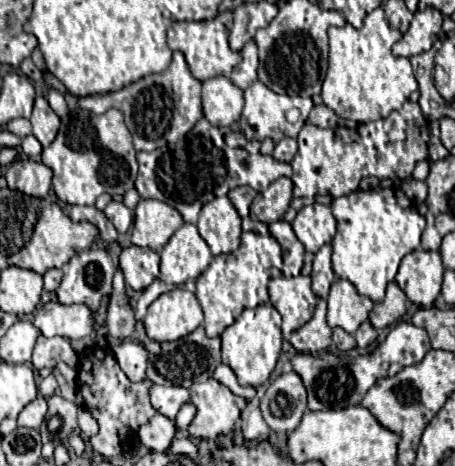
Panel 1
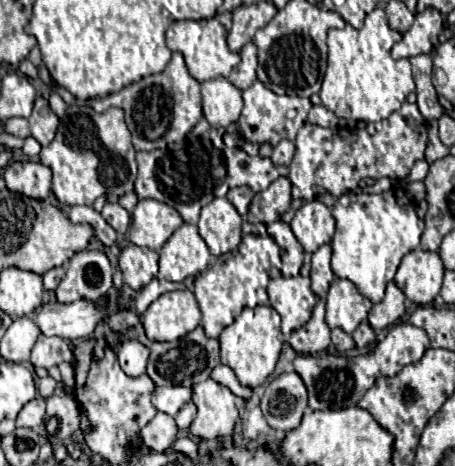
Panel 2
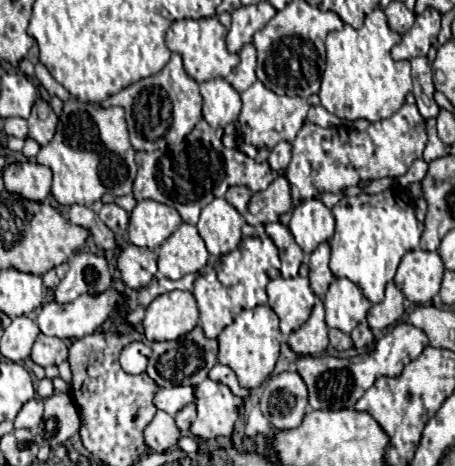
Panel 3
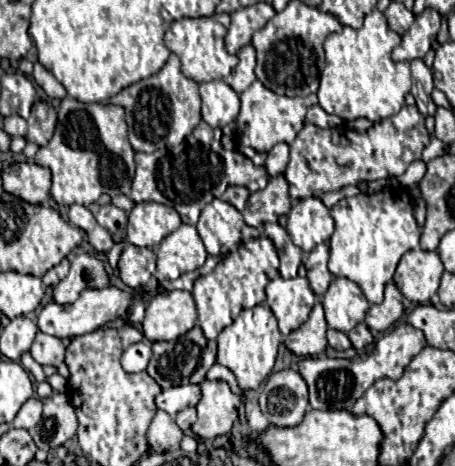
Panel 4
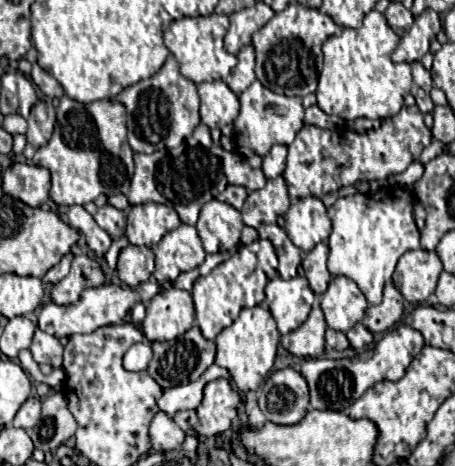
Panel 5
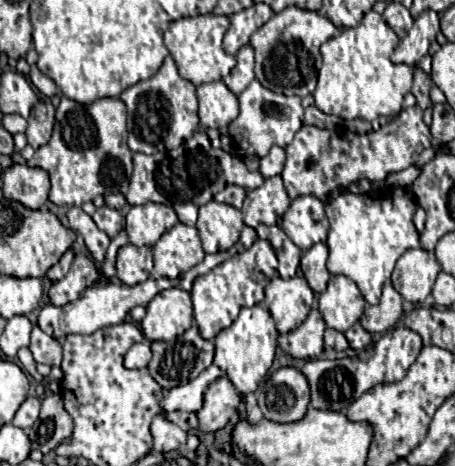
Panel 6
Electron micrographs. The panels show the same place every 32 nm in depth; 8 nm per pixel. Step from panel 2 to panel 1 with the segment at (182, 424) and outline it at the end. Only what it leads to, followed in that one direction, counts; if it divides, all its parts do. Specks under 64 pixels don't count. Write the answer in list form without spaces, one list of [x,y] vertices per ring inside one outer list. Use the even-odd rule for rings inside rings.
[[[188,402],[188,404],[184,404],[184,408],[182,408],[182,410],[180,410],[180,414],[178,414],[178,426],[180,426],[180,428],[187,428],[195,414],[195,406],[192,406],[190,402]]]

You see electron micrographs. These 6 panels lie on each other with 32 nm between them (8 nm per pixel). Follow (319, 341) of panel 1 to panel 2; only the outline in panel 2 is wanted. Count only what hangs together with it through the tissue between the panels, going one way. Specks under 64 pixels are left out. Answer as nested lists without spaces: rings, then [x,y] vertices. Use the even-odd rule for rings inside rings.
[[[318,300],[312,318],[302,328],[292,332],[288,342],[298,354],[318,354],[330,346],[330,328],[324,320],[324,312],[326,304],[324,300]]]

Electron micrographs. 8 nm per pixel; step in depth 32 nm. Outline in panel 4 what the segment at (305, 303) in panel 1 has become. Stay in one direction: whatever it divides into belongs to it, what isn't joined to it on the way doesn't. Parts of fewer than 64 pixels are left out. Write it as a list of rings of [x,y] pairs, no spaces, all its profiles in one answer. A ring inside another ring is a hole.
[[[274,278],[266,286],[266,304],[278,318],[280,332],[288,336],[292,330],[300,328],[304,320],[308,320],[310,310],[316,302],[314,292],[308,286],[306,278]]]

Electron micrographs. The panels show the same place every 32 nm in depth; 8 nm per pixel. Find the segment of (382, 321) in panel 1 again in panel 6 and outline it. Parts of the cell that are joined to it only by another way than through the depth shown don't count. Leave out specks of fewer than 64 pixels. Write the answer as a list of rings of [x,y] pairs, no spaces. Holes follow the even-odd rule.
[[[388,280],[382,290],[382,300],[376,306],[366,306],[360,324],[368,332],[386,332],[392,328],[402,316],[402,296],[396,292],[392,282]]]

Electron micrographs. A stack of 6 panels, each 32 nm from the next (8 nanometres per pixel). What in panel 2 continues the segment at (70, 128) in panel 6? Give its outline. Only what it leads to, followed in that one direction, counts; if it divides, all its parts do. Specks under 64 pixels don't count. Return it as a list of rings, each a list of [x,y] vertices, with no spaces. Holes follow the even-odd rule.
[[[76,102],[74,106],[68,106],[66,118],[62,120],[62,124],[58,128],[56,138],[50,142],[50,146],[42,148],[40,162],[52,168],[52,172],[54,172],[52,192],[62,204],[92,206],[94,200],[102,194],[122,196],[122,194],[134,190],[134,180],[136,180],[136,172],[138,172],[134,154],[136,154],[136,150],[132,146],[132,136],[124,124],[124,112],[120,108],[108,108],[106,112],[98,114],[92,108],[78,106],[78,102]]]

